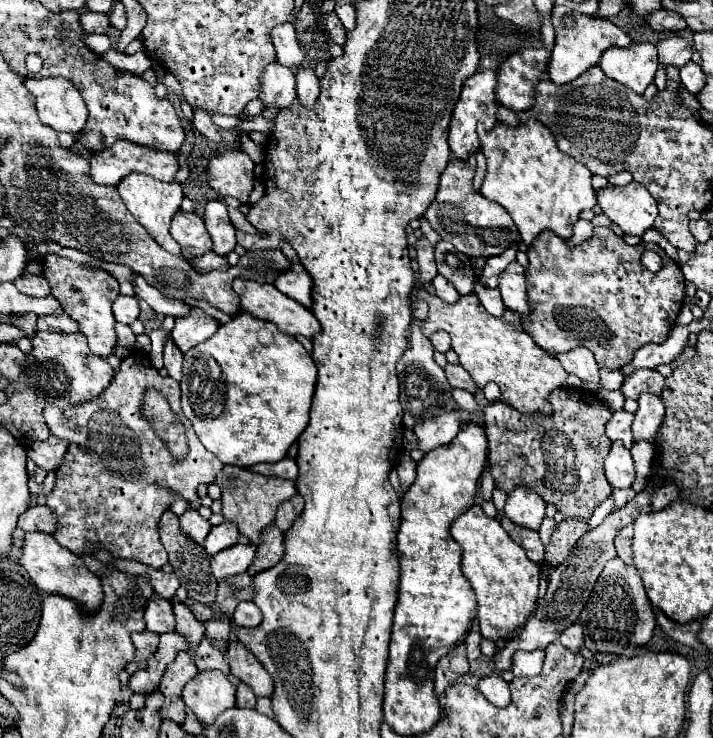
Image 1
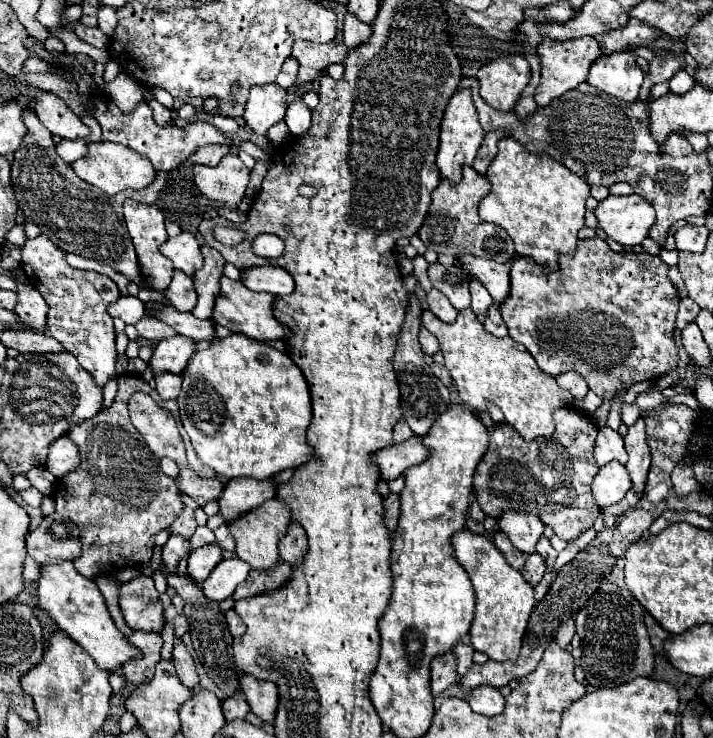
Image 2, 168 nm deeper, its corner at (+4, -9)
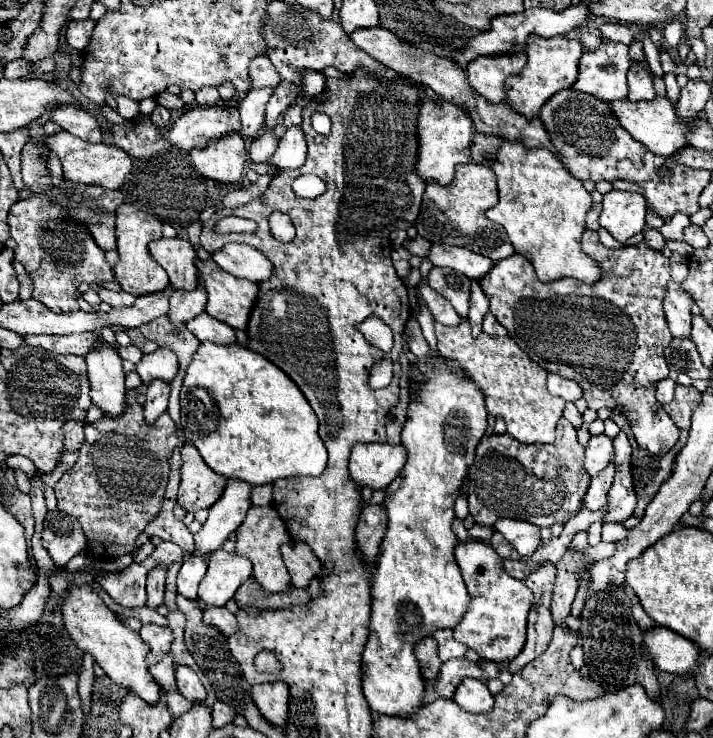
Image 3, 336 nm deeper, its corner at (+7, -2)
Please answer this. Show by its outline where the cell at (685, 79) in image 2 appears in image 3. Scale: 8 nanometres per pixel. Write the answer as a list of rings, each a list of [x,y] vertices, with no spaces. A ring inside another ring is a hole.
[[[665,74],[665,76],[663,76],[665,86],[667,86],[667,98],[669,98],[671,102],[677,102],[679,92],[681,92],[681,88],[679,88],[679,84],[677,84],[677,80],[675,80],[675,78],[677,78],[675,74]]]

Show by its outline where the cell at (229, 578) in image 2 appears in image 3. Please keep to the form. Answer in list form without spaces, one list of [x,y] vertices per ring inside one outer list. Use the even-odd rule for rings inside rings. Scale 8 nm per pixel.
[[[217,550],[207,558],[207,564],[209,570],[199,584],[199,600],[207,606],[225,606],[251,576],[251,562],[239,554]]]

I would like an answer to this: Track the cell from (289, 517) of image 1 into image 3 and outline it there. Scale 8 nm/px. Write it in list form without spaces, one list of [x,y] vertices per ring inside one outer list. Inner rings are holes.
[[[293,542],[281,546],[283,562],[291,574],[291,582],[299,588],[307,588],[309,582],[319,574],[321,562],[305,542]]]

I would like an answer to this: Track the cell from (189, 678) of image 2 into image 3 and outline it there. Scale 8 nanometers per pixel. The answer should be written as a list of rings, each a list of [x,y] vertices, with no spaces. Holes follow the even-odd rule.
[[[177,664],[175,666],[175,680],[177,680],[177,688],[179,692],[191,700],[191,702],[205,702],[205,688],[199,680],[199,676],[189,668],[189,666],[183,666],[183,664]]]

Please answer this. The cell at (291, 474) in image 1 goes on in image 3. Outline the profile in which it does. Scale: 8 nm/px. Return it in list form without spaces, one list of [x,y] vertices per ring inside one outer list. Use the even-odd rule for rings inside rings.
[[[227,480],[221,498],[209,508],[209,518],[195,534],[195,546],[201,554],[215,552],[243,522],[251,506],[251,488],[245,480]]]

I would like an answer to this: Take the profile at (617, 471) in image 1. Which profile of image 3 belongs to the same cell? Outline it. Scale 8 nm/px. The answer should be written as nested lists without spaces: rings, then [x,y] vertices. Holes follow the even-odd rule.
[[[609,464],[605,470],[601,470],[597,476],[591,478],[591,484],[589,484],[589,490],[585,494],[585,508],[589,510],[599,510],[605,506],[605,496],[609,494],[609,488],[613,484],[613,476],[615,476],[615,468],[613,464]]]

